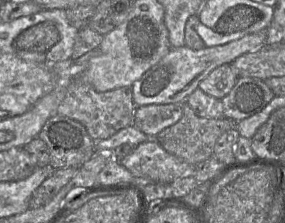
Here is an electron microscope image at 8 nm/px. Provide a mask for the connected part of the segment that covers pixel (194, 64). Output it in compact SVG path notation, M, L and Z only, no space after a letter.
M267 30L249 34L241 39L214 47L199 50L187 46L172 48L157 64L146 71L131 86L136 107L151 104L182 104L199 88L199 83L212 70L223 65L232 64L239 56L258 50L267 44Z

